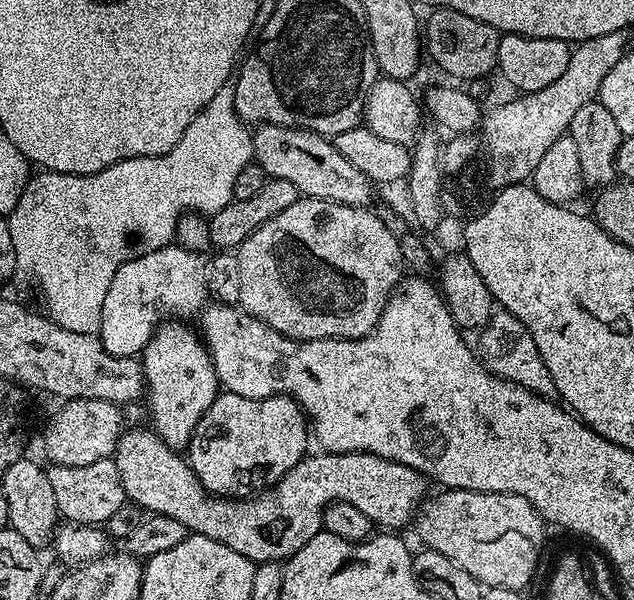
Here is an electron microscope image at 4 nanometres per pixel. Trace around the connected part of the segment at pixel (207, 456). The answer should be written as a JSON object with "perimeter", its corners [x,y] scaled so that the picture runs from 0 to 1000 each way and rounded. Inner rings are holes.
{"perimeter":[[[349,653],[325,680],[303,722],[293,762],[303,785],[331,823],[394,830],[421,817],[487,755],[489,705],[473,675],[453,657],[390,663]]]}

